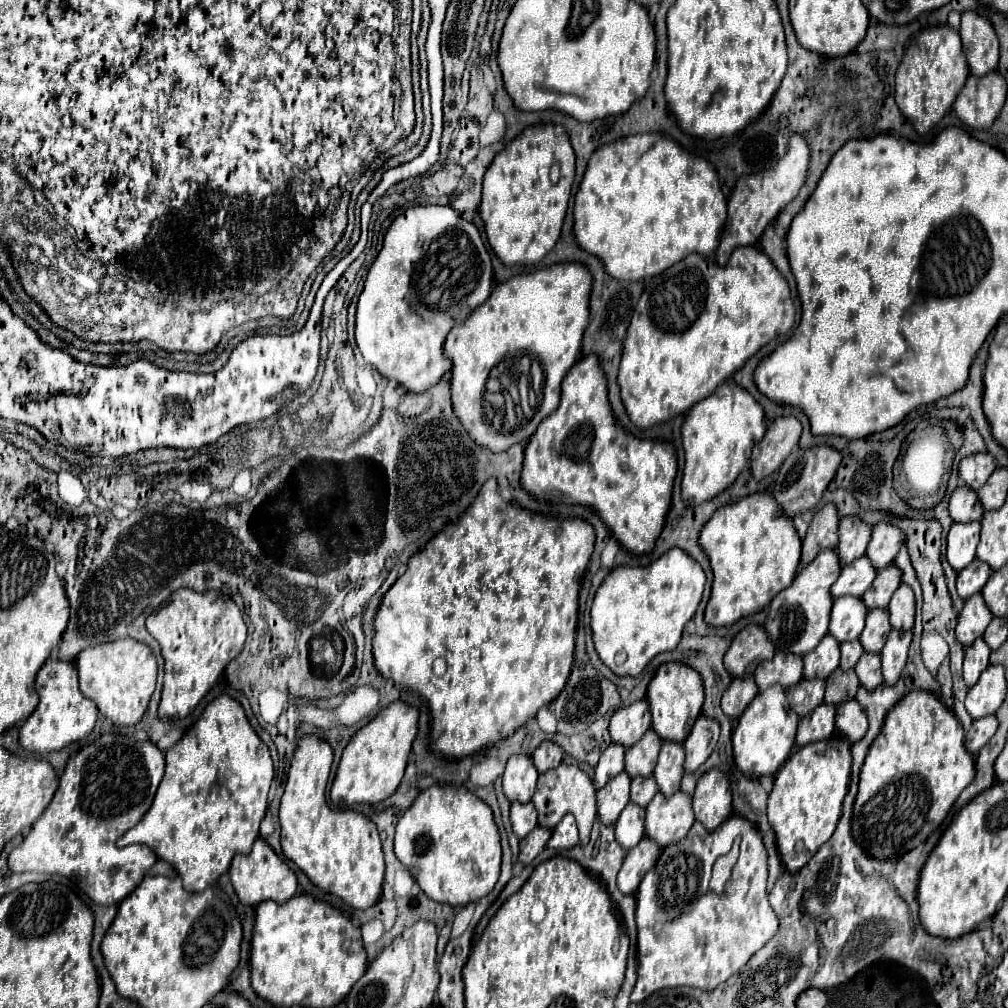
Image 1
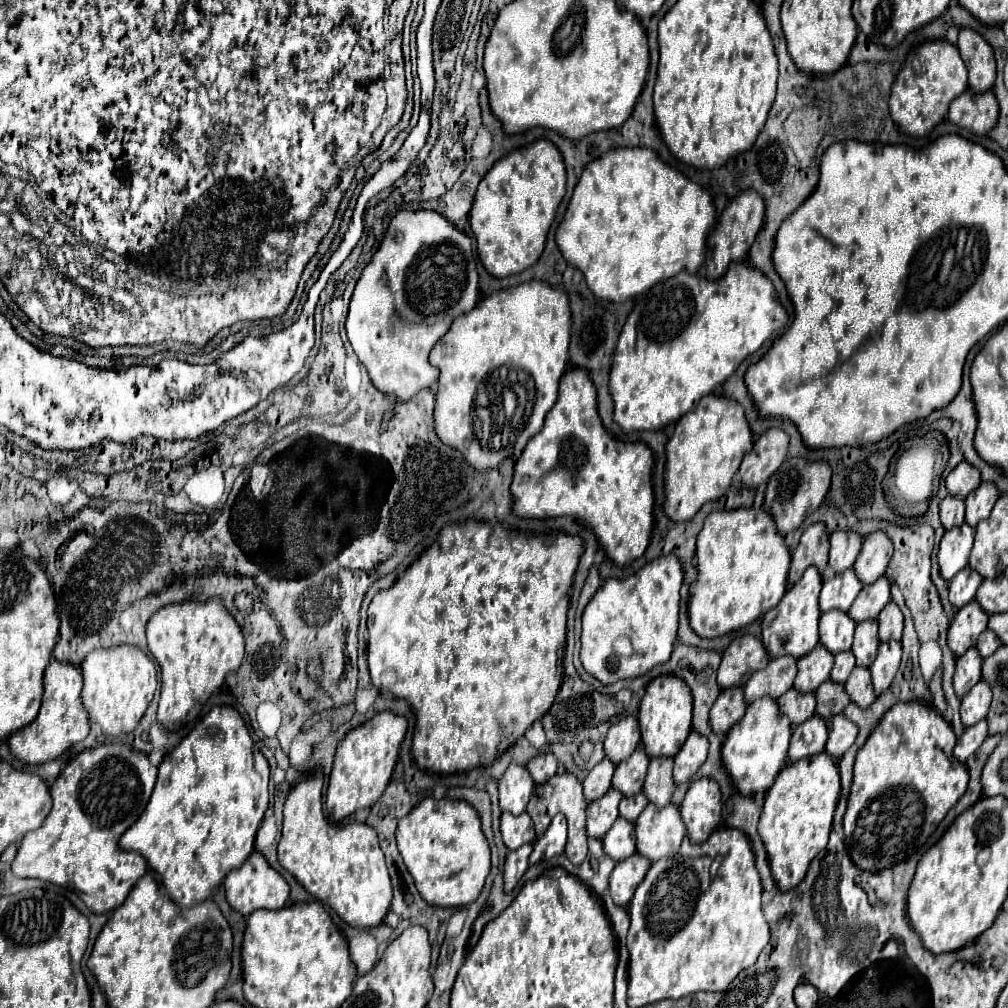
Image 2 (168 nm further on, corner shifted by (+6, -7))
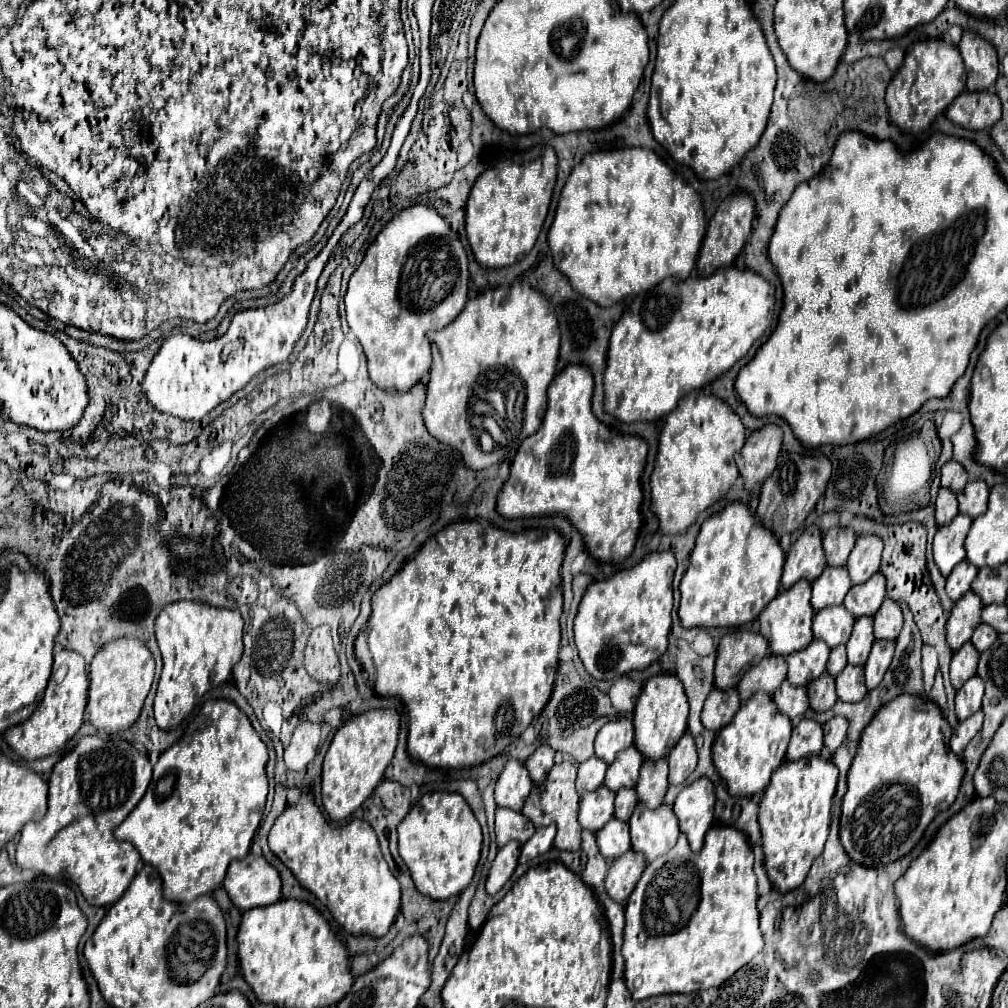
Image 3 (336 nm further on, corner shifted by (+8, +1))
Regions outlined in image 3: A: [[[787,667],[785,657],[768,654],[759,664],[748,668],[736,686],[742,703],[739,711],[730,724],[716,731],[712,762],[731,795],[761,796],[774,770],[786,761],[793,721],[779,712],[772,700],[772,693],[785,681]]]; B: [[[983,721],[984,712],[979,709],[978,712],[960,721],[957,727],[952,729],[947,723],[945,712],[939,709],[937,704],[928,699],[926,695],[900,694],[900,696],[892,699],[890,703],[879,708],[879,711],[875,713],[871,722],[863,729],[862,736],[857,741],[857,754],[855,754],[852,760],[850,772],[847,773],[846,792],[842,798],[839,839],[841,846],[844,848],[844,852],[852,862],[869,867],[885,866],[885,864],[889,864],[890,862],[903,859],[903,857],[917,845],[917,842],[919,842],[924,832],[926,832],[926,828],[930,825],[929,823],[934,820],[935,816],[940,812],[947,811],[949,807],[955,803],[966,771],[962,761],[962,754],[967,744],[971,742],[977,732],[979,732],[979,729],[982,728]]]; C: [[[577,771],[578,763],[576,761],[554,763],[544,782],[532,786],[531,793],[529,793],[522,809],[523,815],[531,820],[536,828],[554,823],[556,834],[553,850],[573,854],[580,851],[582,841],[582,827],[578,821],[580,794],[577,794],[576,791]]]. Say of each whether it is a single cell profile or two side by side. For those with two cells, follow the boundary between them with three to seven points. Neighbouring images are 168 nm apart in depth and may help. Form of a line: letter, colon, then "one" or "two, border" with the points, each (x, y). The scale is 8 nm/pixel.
A: two, border (771, 695), (758, 690), (742, 703)
B: two, border (952, 729), (949, 749), (961, 757)
C: one

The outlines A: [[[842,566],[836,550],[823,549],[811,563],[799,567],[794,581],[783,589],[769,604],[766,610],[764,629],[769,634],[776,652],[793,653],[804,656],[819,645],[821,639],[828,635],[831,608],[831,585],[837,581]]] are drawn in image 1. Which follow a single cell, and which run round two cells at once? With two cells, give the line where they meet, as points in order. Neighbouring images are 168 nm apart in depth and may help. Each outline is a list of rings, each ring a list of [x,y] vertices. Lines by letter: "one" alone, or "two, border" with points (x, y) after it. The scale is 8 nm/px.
A: one

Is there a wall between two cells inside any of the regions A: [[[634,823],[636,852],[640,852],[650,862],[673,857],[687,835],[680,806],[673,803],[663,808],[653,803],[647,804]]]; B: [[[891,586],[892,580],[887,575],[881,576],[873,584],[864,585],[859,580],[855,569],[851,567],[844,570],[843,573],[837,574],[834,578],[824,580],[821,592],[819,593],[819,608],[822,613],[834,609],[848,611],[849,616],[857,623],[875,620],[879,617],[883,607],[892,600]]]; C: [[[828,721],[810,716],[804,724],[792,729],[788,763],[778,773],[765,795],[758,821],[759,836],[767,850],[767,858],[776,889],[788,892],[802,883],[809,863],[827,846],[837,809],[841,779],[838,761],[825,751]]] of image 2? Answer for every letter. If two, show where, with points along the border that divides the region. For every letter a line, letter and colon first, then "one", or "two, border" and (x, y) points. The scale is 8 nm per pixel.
A: one
B: two, border (863, 584), (854, 598), (848, 611)
C: two, border (824, 751), (818, 751), (796, 761), (789, 762)

